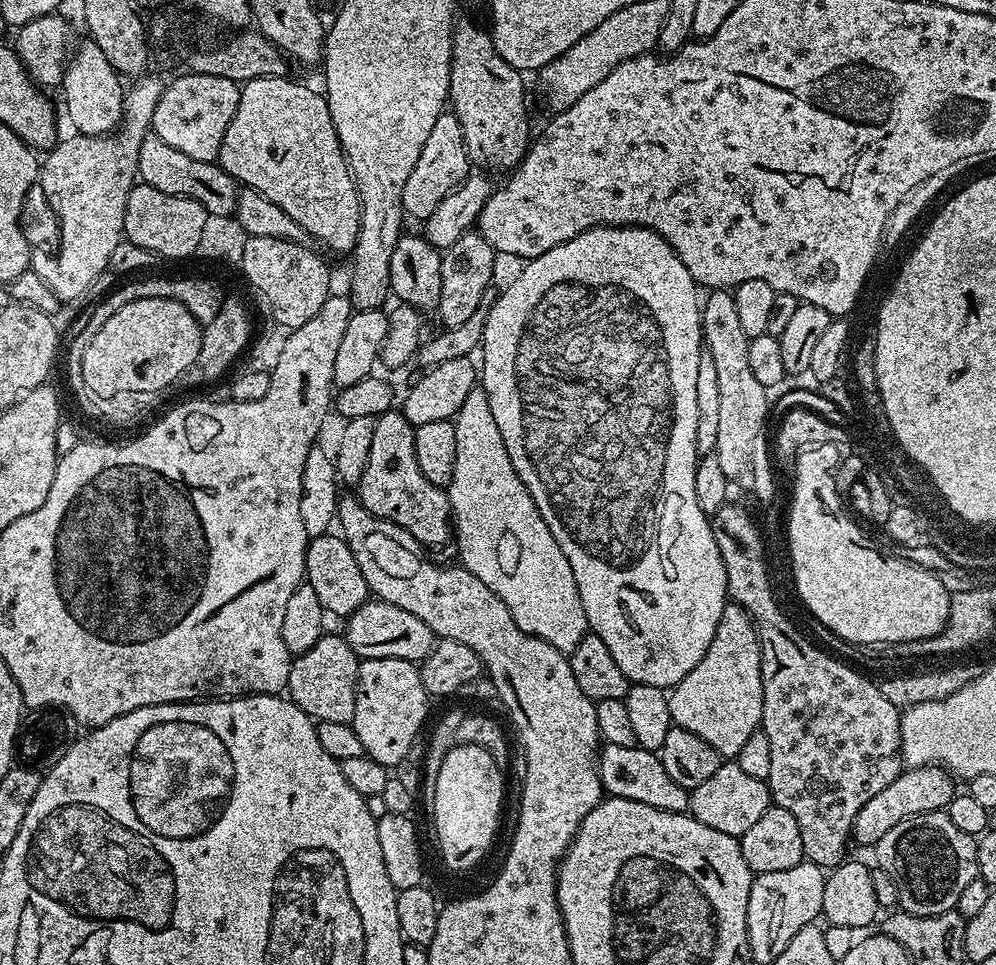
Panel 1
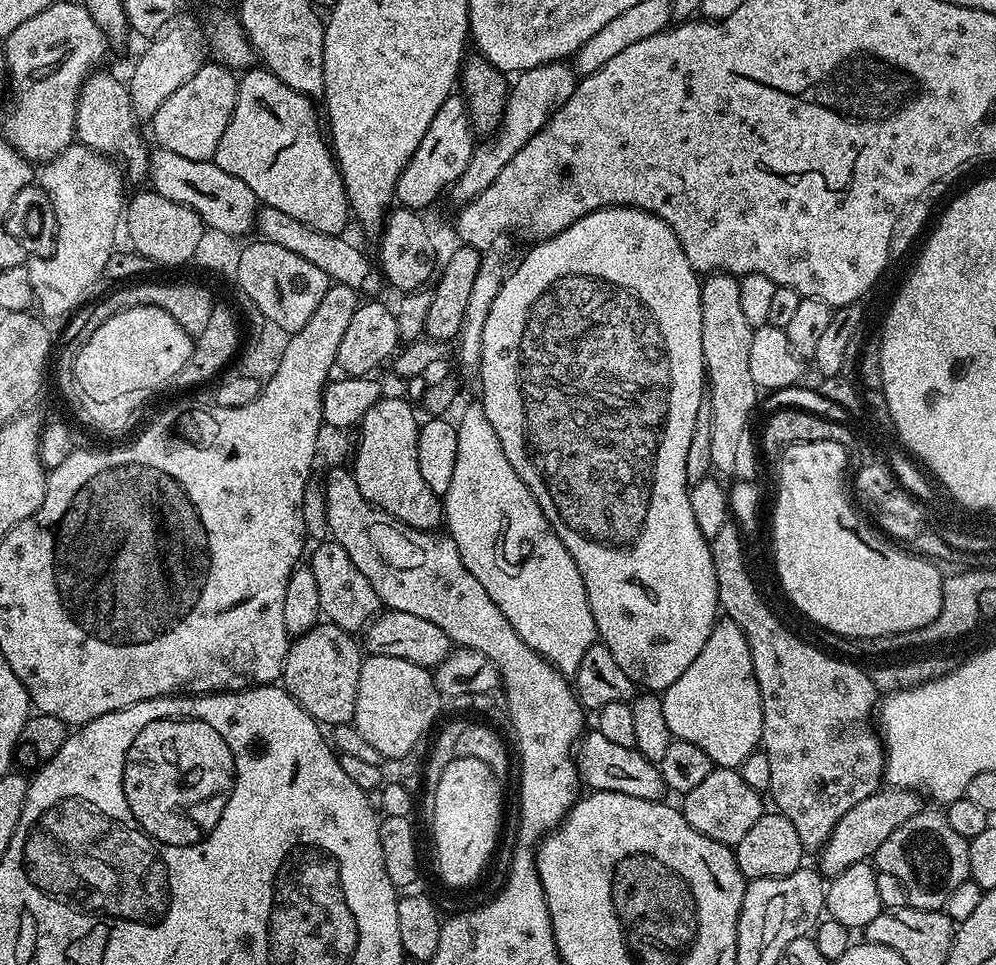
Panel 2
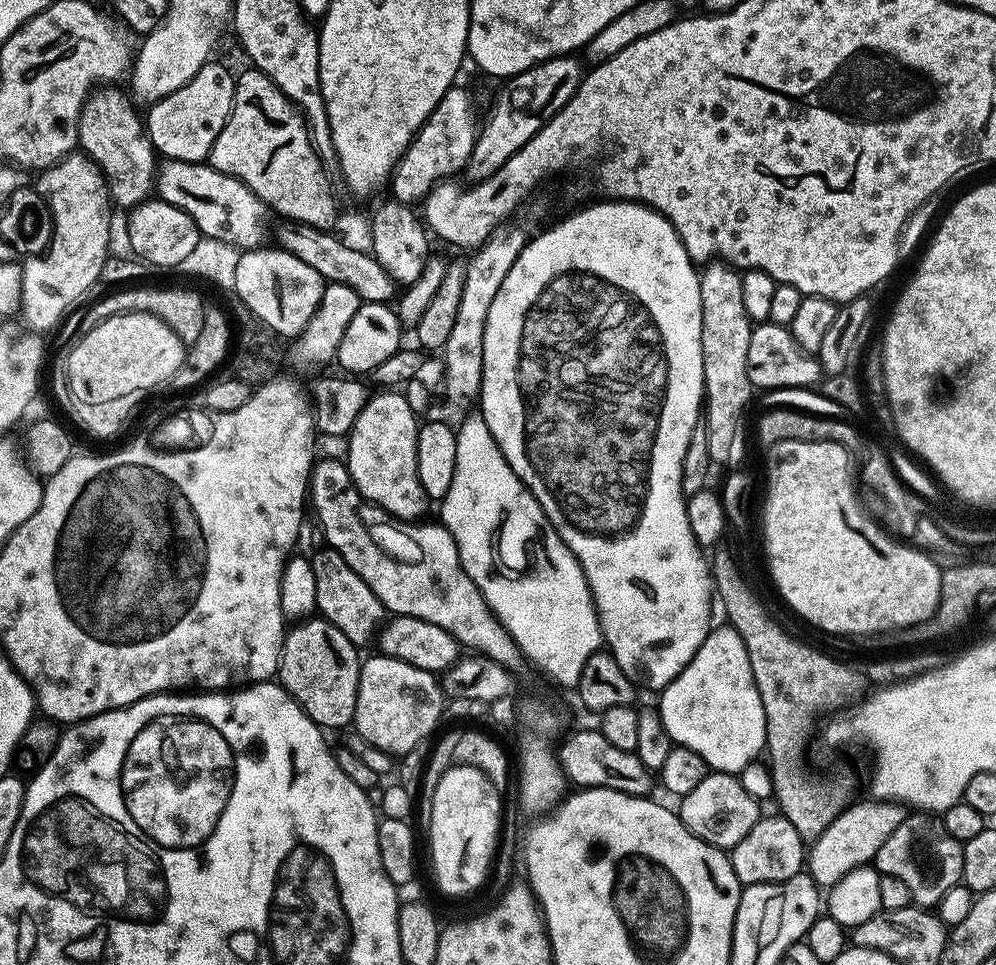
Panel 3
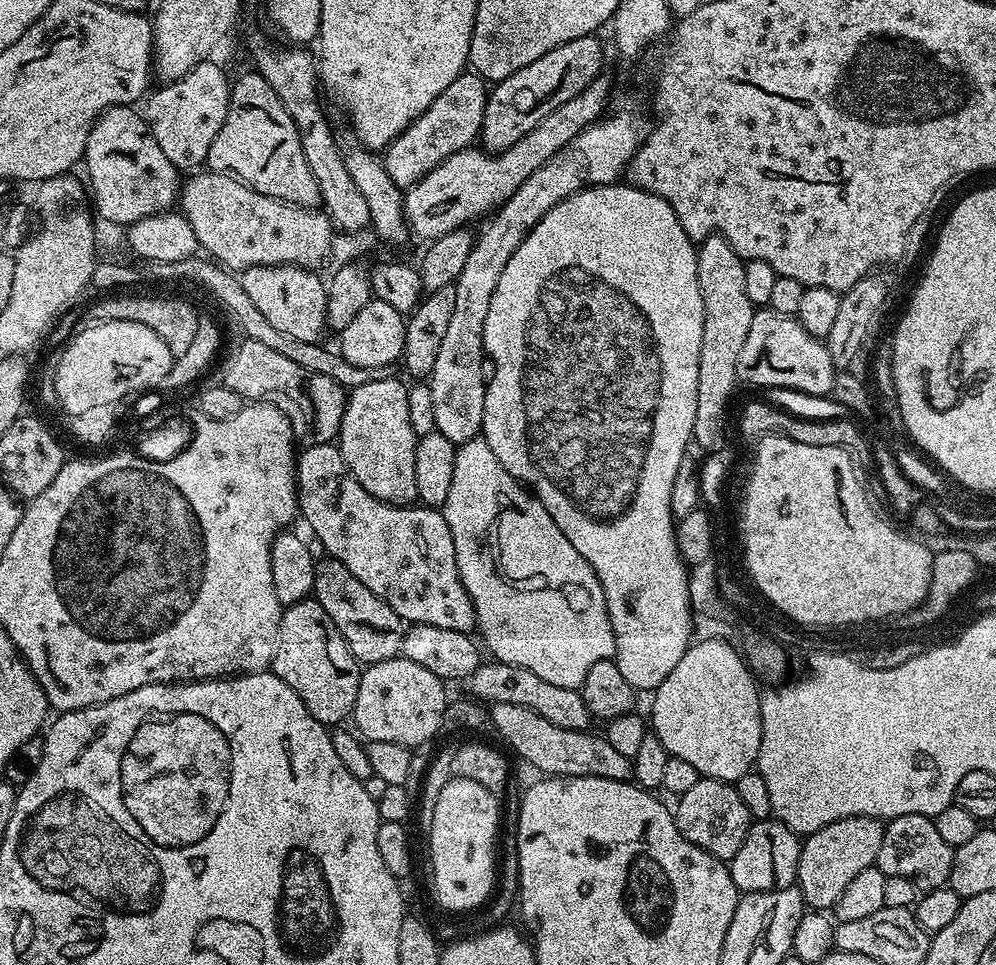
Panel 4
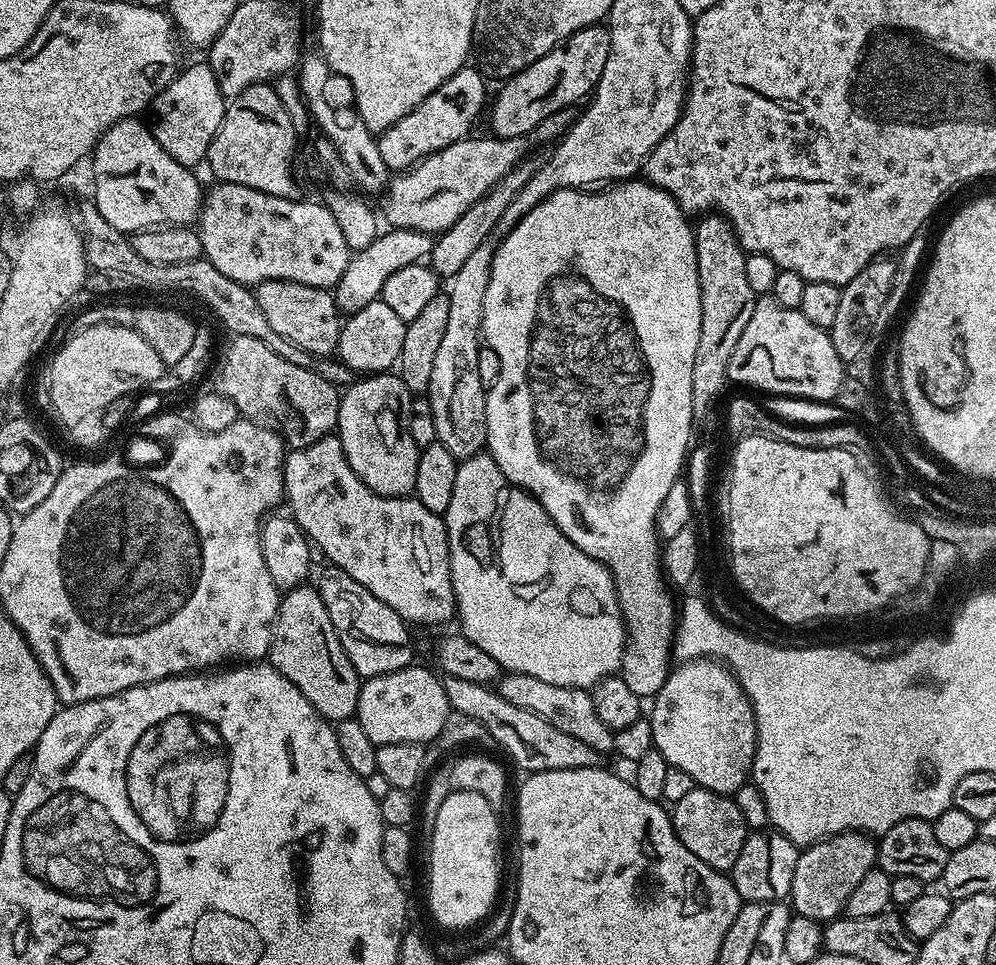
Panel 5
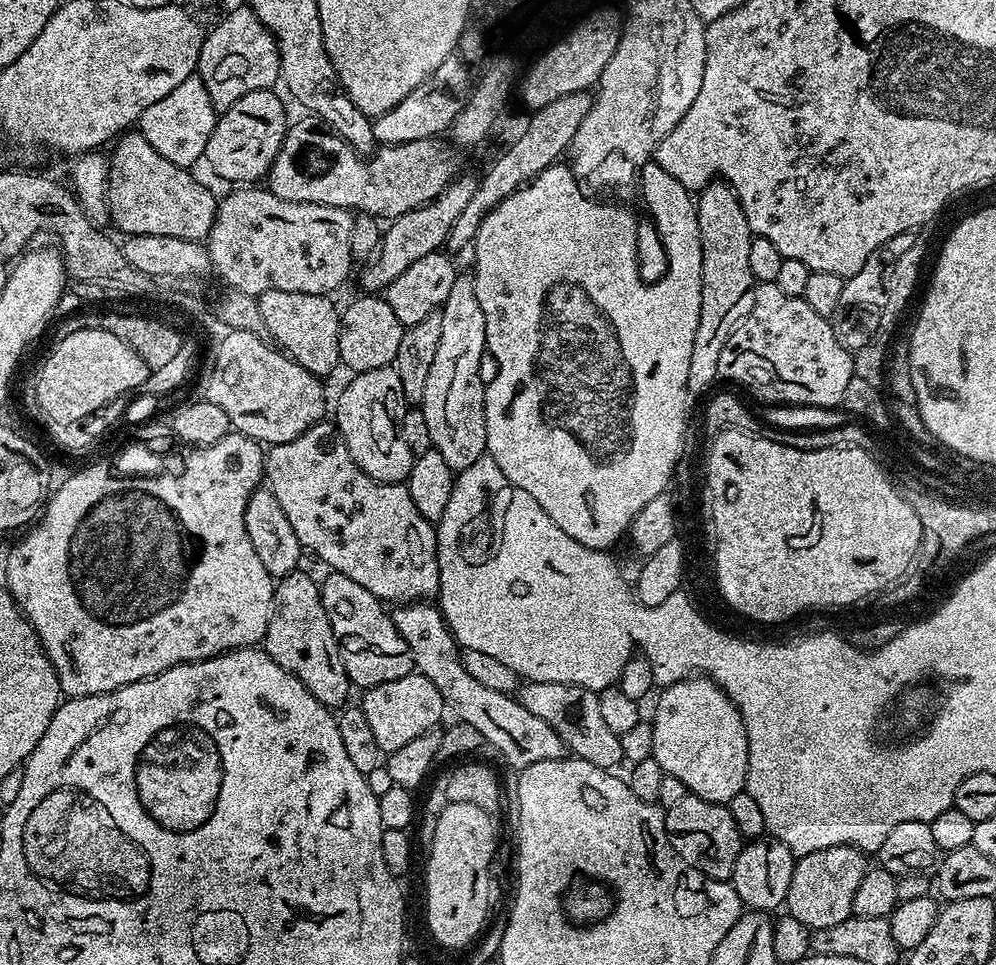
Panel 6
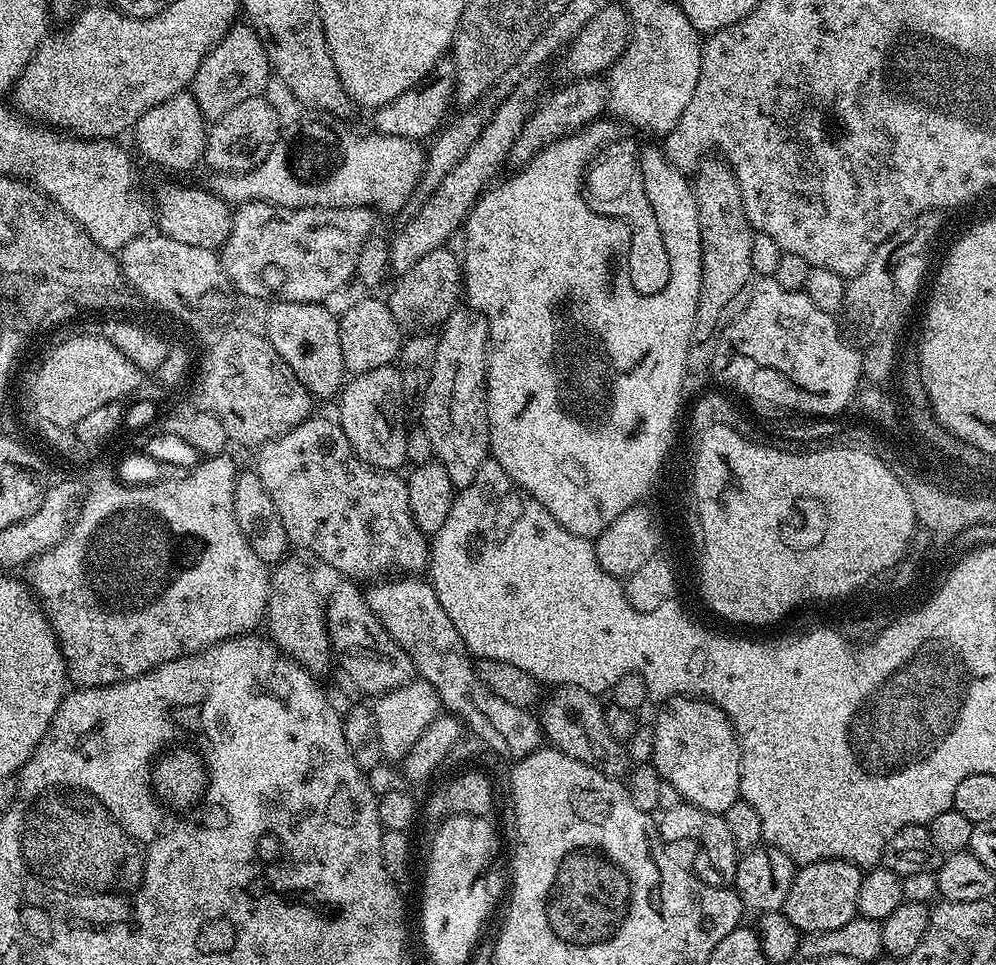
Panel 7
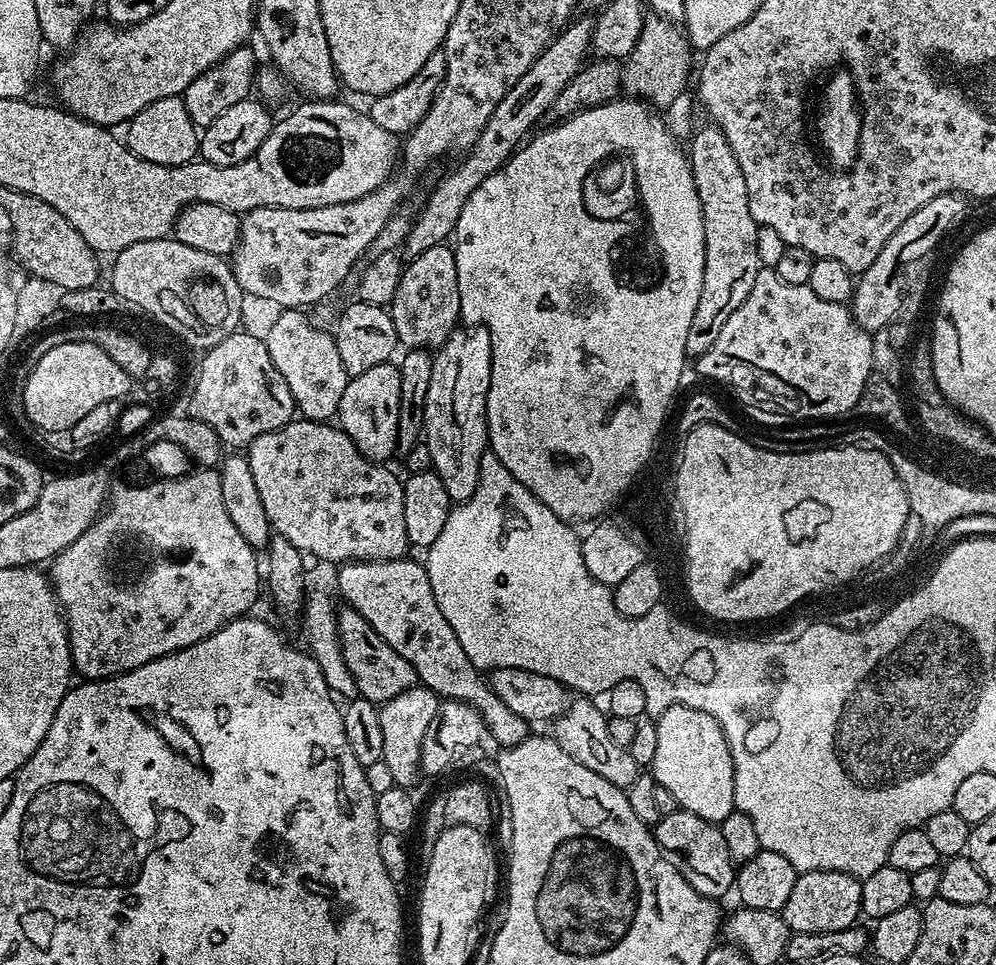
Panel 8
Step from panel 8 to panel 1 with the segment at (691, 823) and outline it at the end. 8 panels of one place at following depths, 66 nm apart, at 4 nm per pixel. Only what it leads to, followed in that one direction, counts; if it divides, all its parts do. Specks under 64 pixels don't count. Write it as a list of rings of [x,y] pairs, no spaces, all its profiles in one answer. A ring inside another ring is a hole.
[[[734,762],[721,763],[720,768],[706,782],[693,788],[688,798],[688,812],[702,826],[711,826],[714,830],[722,830],[722,834],[739,837],[766,814],[772,804],[772,796],[768,793],[768,785],[763,780],[746,774],[742,766]]]

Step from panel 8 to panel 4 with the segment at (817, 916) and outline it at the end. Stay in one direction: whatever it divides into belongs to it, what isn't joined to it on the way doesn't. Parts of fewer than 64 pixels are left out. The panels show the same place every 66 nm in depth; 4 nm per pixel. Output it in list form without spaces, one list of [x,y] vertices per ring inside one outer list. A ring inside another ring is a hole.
[[[841,816],[822,826],[822,830],[809,832],[803,837],[796,871],[796,884],[804,896],[804,903],[812,910],[835,909],[842,890],[862,870],[873,867],[882,846],[885,825],[870,816]]]

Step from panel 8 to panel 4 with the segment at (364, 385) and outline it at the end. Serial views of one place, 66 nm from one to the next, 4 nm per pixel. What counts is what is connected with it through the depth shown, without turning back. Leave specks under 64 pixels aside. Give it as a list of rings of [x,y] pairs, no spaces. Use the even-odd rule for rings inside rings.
[[[399,378],[391,380],[379,380],[378,382],[366,382],[366,386],[358,386],[351,389],[347,393],[348,405],[342,414],[342,426],[340,427],[340,434],[338,437],[338,447],[342,458],[346,462],[348,469],[354,474],[354,478],[358,478],[358,482],[370,494],[374,494],[374,498],[378,498],[387,504],[398,504],[401,506],[408,506],[416,500],[416,487],[414,486],[414,450],[416,449],[416,442],[418,439],[418,432],[412,429],[412,412],[408,409],[408,392],[404,389],[404,384]]]

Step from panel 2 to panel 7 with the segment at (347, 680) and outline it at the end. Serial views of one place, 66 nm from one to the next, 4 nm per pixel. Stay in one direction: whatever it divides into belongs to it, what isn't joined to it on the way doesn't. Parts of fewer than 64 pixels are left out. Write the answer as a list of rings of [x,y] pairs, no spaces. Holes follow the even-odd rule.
[[[289,554],[275,565],[268,573],[268,610],[266,613],[266,625],[268,624],[267,635],[278,651],[289,656],[294,662],[313,674],[321,674],[330,664],[330,656],[326,649],[329,647],[328,624],[324,621],[324,604],[322,603],[322,592],[316,589],[316,580],[312,577],[312,572],[299,560],[301,557],[296,554]]]

